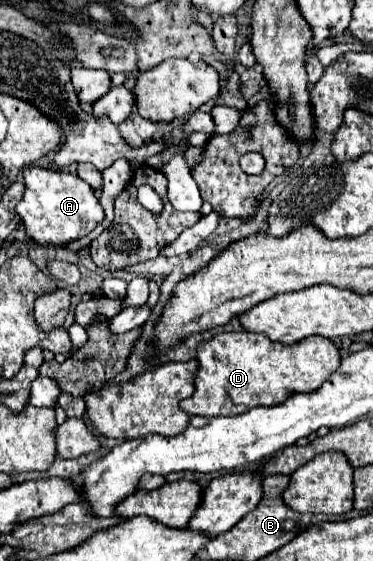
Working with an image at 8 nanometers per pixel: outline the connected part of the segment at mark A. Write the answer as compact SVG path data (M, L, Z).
M25 167L25 195L17 205L17 213L25 225L27 235L41 245L65 245L91 233L103 219L103 207L95 191L79 175L61 169Z

